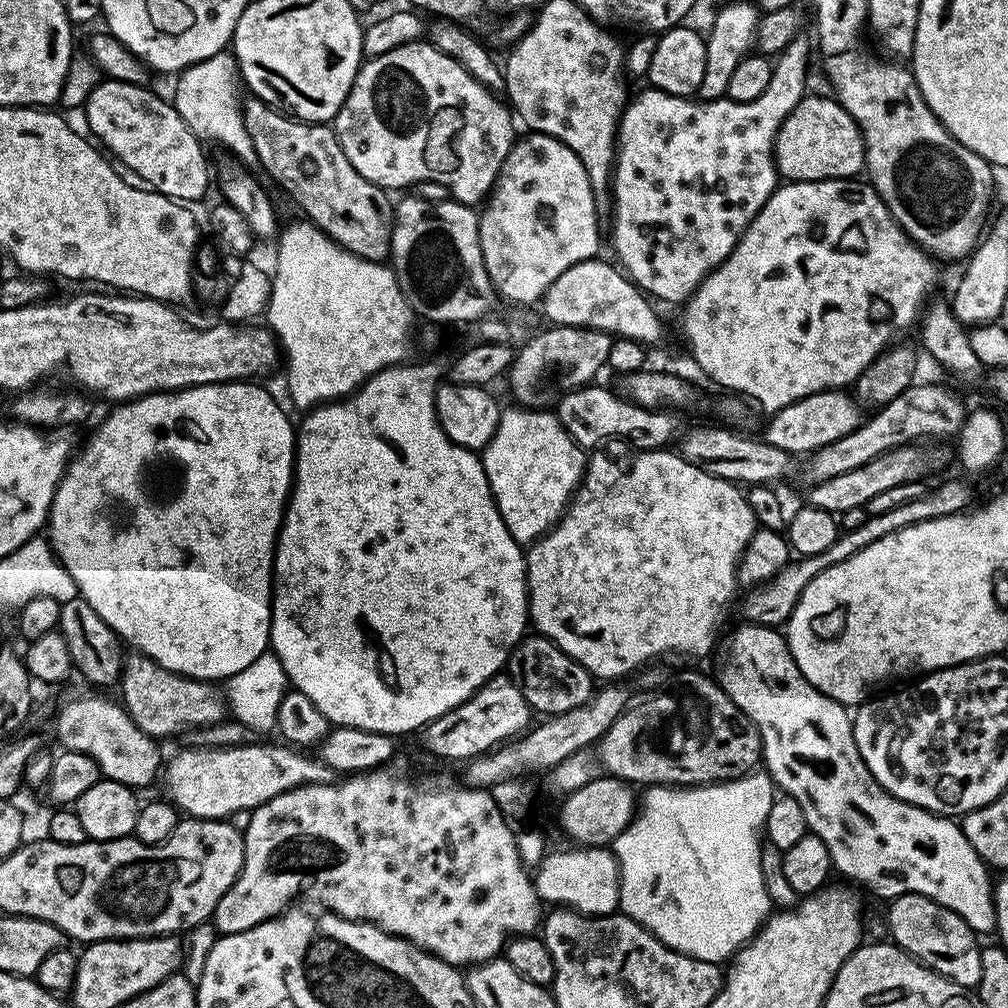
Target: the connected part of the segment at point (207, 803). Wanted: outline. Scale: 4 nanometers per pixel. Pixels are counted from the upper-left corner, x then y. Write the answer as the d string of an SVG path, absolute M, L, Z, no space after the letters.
M249 742L233 748L184 746L162 768L162 784L164 780L167 799L189 817L222 820L232 818L235 812L243 808L251 810L262 806L286 790L294 790L303 784L331 784L337 779L338 773L315 755L280 744Z

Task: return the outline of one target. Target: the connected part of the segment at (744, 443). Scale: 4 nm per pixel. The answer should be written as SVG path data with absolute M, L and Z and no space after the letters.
M719 427L692 428L688 433L685 431L679 437L679 440L681 439L680 448L678 447L679 455L683 456L686 462L706 470L711 476L720 476L724 480L739 482L744 486L771 485L774 480L780 480L795 470L797 457L793 453L778 450L778 446L770 446L762 438L751 440L748 436L739 436L736 433L739 431L731 427Z

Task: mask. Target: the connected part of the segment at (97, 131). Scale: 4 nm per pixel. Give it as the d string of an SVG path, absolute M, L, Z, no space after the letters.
M101 79L98 87L88 95L82 109L82 115L88 119L87 131L121 165L124 163L137 176L137 181L143 182L151 191L181 202L200 200L208 192L205 145L183 121L174 104L167 99L164 101L150 89L142 84Z

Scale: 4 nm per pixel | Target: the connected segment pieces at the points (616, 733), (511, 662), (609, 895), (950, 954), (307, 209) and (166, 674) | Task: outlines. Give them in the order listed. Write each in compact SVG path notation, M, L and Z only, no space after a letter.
M680 672L676 677L669 679L659 690L653 691L648 701L640 700L629 703L628 707L621 712L620 717L614 724L606 730L605 734L598 741L598 759L601 769L607 775L614 776L620 780L627 781L632 786L695 786L698 784L719 784L721 780L733 780L740 776L748 775L753 771L761 761L763 752L761 750L761 740L755 727L749 722L738 706L734 706L731 698L724 693L719 683L712 680L704 672Z
M539 634L525 635L516 645L516 649L508 655L506 675L522 690L522 698L537 713L545 717L557 716L566 710L574 710L574 706L584 705L592 697L594 677L582 665L574 662L570 654L563 652L552 640Z
M579 847L576 850L552 851L540 861L534 874L536 892L541 901L573 908L584 915L611 915L620 901L619 864L605 847Z
M922 894L899 896L887 905L888 932L897 948L903 948L908 955L932 969L940 976L961 984L963 988L975 989L982 978L982 944L979 944L977 933L972 931L954 910L946 910L938 902Z
M245 99L242 109L246 131L257 152L259 167L264 167L269 178L277 180L292 195L293 202L304 211L301 213L346 251L361 256L362 259L387 261L392 246L394 200L388 197L391 195L385 189L362 178L362 174L350 166L350 158L346 158L335 131L324 122L301 122L264 100Z
M132 654L124 661L118 681L119 699L128 716L147 736L176 736L193 728L205 728L219 724L226 716L226 697L215 683L192 680L176 672L166 670L149 656Z

